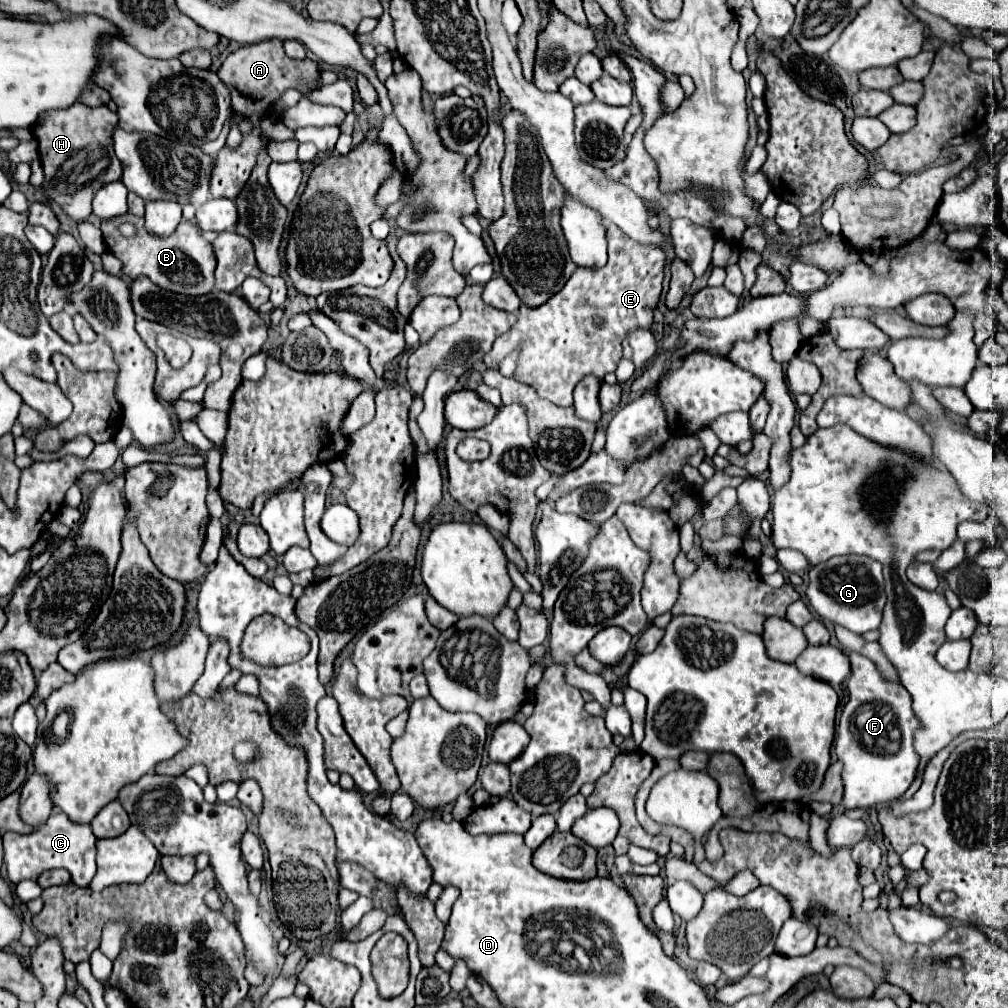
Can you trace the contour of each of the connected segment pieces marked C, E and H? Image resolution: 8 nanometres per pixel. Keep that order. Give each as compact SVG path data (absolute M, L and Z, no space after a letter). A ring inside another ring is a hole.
M64 813L50 815L48 823L28 835L18 835L6 831L4 835L4 863L8 869L8 879L16 885L24 879L38 879L40 873L50 869L66 869L72 875L74 885L88 887L96 873L96 837L90 825L72 823Z
M608 227L608 241L610 241L610 259L602 269L582 269L578 267L568 283L558 291L550 301L532 309L520 305L516 325L494 341L492 351L484 357L486 367L498 369L500 361L518 349L518 363L514 371L514 379L526 383L536 389L542 399L552 401L560 407L572 407L572 391L578 381L586 375L594 375L604 383L604 375L616 371L618 361L622 359L622 341L636 329L650 329L654 319L654 309L660 301L662 293L662 279L664 279L664 265L666 253L654 245L638 245L634 239L626 237L618 227Z
M74 103L70 109L44 113L34 127L38 141L40 163L44 169L44 191L62 207L74 221L84 221L92 213L92 199L100 187L118 181L122 175L120 161L114 153L112 133L118 125L118 115L106 105L90 109L84 103Z

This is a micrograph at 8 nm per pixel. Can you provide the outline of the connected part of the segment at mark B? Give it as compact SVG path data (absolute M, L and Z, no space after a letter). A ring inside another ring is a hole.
M126 213L122 217L102 221L100 229L104 233L108 251L114 253L124 263L124 275L128 275L130 279L136 279L136 275L146 275L158 287L174 293L186 293L186 295L202 295L214 289L216 257L212 245L198 235L198 227L194 223L182 221L170 237L156 237L144 229L142 217L134 217ZM122 223L132 223L136 227L136 235L122 237L122 233L118 231Z

